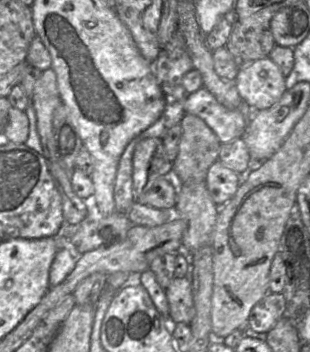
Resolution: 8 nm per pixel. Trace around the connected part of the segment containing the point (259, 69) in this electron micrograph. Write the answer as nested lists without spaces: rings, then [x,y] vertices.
[[[269,56],[239,68],[234,83],[242,101],[253,111],[270,108],[286,91],[285,77]]]

